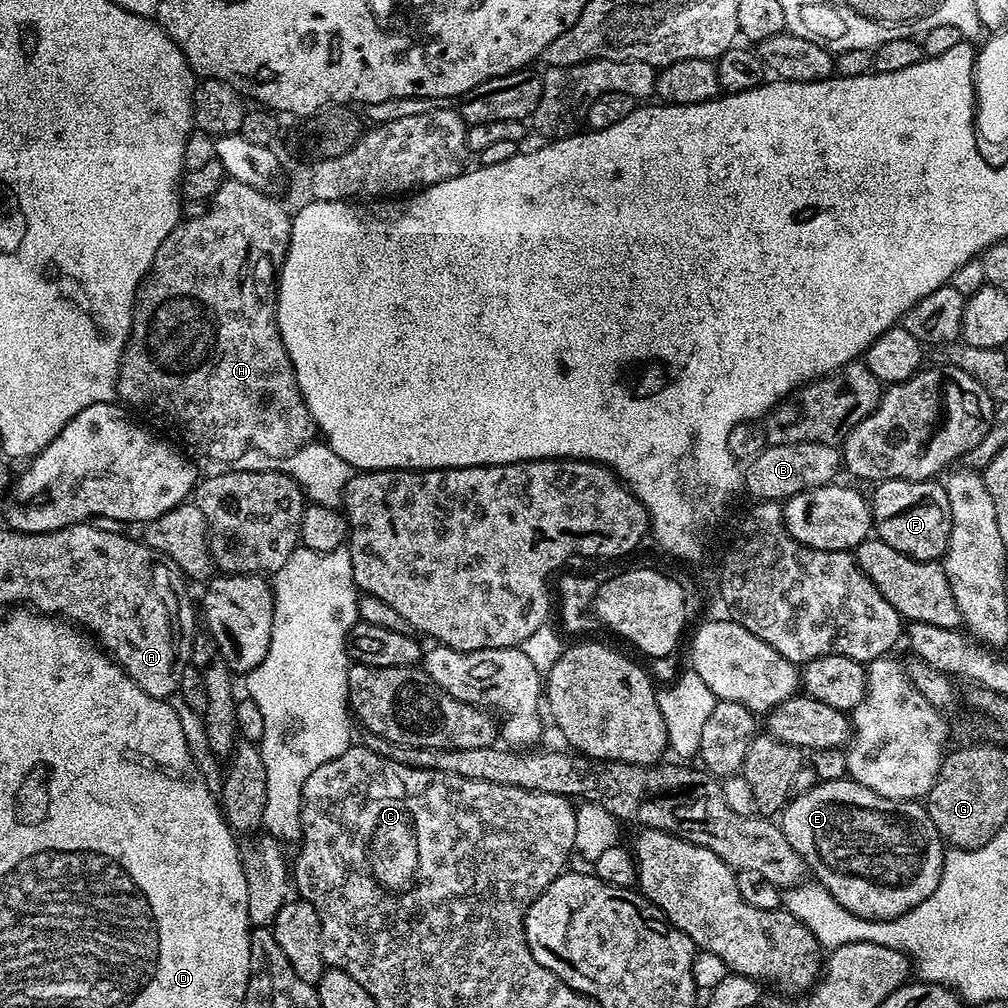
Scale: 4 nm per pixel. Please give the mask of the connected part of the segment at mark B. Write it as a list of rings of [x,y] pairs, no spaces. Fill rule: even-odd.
[[[798,442],[797,444],[769,444],[753,460],[747,461],[742,472],[742,488],[757,501],[783,502],[789,496],[811,488],[821,488],[837,479],[836,471],[842,468],[842,452],[837,445],[822,442]]]

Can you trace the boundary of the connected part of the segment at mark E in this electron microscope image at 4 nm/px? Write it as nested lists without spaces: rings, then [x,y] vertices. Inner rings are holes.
[[[851,778],[825,780],[816,783],[809,792],[793,795],[788,803],[784,805],[778,823],[782,831],[786,834],[790,846],[794,846],[794,850],[798,850],[798,854],[803,858],[807,871],[811,875],[812,872],[816,875],[813,876],[815,883],[822,885],[834,899],[842,906],[846,906],[846,910],[850,910],[867,920],[892,920],[895,916],[901,916],[904,912],[909,912],[911,908],[918,906],[918,902],[926,902],[926,898],[930,898],[930,894],[934,894],[934,890],[940,881],[946,845],[941,840],[938,830],[930,818],[927,807],[923,803],[914,800],[882,798],[882,794],[878,794],[874,790],[862,786],[859,782]]]

